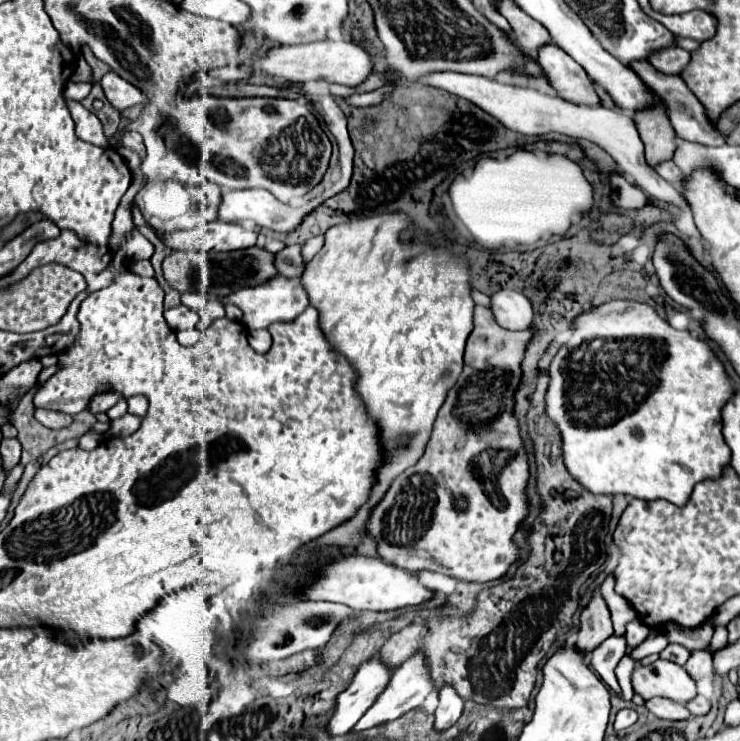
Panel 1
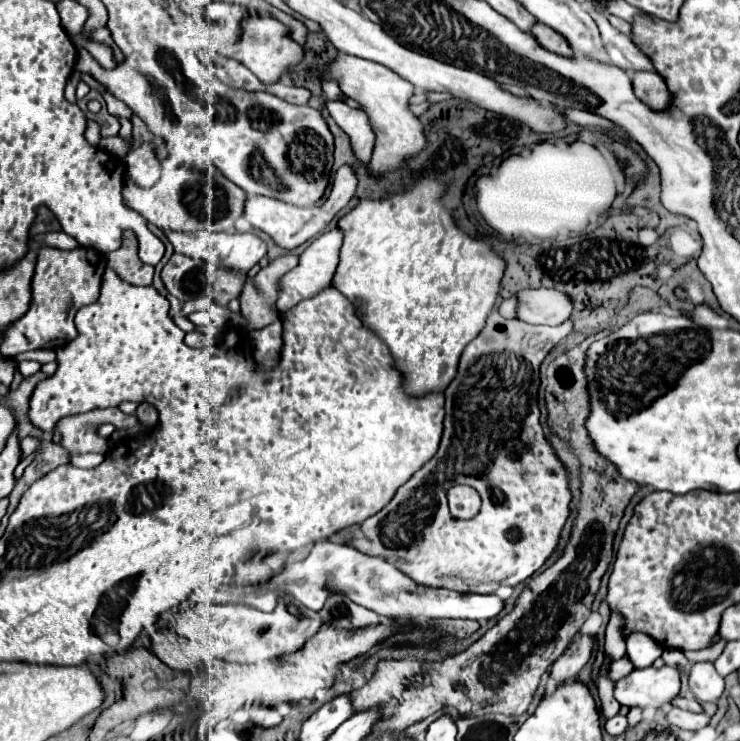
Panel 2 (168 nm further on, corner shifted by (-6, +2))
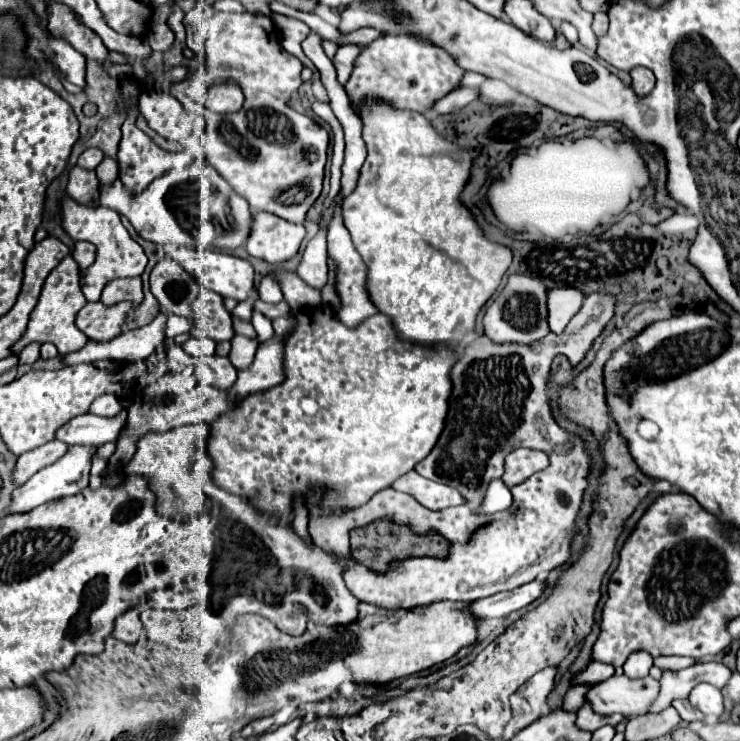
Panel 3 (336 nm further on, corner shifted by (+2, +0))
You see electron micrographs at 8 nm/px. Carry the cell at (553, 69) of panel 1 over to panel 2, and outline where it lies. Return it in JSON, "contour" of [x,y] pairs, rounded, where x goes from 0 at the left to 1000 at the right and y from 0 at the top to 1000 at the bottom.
{"contour":[[[724,32],[724,35],[719,38],[719,46],[722,46],[722,51],[727,54],[727,59],[730,59],[732,65],[738,65],[741,70],[749,70],[749,73],[762,76],[762,78],[776,78],[776,70],[773,70],[770,59],[762,57],[762,51],[759,51],[754,43],[749,43],[746,38],[741,38],[741,35],[735,35],[735,32]]]}

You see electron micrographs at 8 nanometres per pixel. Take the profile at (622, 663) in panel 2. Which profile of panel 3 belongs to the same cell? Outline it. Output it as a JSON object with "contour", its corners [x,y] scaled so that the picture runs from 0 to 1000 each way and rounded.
{"contour":[[[773,926],[765,939],[762,939],[762,950],[759,958],[765,961],[781,961],[784,953],[789,950],[789,937],[797,931],[797,926]]]}

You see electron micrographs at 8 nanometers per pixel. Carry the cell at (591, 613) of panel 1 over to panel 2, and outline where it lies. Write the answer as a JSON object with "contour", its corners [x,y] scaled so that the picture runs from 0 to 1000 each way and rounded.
{"contour":[[[784,856],[770,869],[770,874],[746,896],[743,912],[751,920],[765,920],[770,915],[778,915],[778,910],[786,904],[786,899],[797,891],[803,866],[805,866],[805,861],[800,856]]]}

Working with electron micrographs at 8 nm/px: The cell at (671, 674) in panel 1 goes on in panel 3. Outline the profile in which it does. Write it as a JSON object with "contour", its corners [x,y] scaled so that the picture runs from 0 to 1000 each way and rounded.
{"contour":[[[832,910],[811,923],[803,923],[792,937],[792,947],[797,947],[800,958],[814,966],[824,966],[830,961],[843,966],[862,966],[870,964],[886,945],[889,931],[892,920],[878,912],[854,918],[843,910]]]}

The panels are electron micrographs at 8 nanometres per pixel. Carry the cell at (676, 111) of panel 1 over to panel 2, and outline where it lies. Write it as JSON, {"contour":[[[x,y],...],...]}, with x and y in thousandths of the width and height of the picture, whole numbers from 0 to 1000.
{"contour":[[[795,11],[797,22],[803,24],[803,30],[808,32],[811,38],[811,46],[814,46],[814,57],[816,57],[816,65],[824,76],[824,84],[841,94],[876,94],[876,97],[886,97],[881,81],[849,51],[843,49],[838,40],[832,40],[822,24],[803,13],[803,11]]]}

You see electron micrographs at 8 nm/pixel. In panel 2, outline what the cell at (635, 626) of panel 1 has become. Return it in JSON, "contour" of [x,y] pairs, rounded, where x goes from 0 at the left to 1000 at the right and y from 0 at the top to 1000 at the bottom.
{"contour":[[[870,853],[849,856],[846,869],[849,869],[849,888],[857,893],[859,901],[878,899],[897,877],[892,869],[886,869],[886,864],[881,864]]]}

